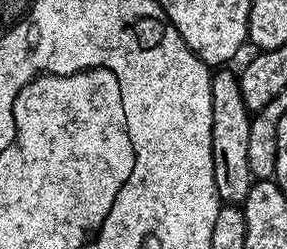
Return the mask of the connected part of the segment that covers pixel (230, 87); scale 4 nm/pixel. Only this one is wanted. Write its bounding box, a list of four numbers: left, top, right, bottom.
[211,68,253,207]

